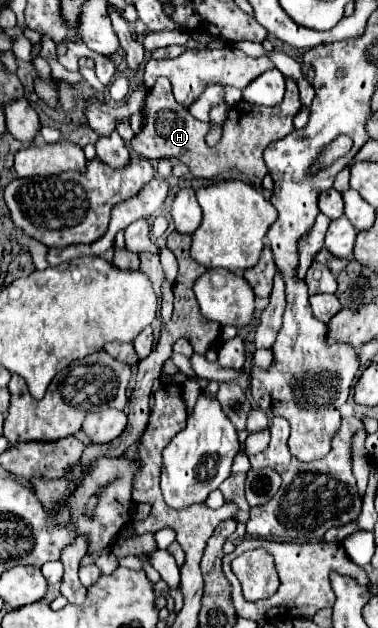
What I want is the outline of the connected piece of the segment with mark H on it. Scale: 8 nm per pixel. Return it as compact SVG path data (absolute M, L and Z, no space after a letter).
M158 78L154 88L148 92L144 102L144 128L132 138L132 150L148 160L158 158L176 158L182 164L186 164L196 178L218 178L224 172L240 172L244 174L252 184L260 186L262 178L268 174L268 168L264 164L262 152L268 144L272 144L278 138L284 138L292 132L292 118L300 110L300 98L298 98L298 86L292 78L286 80L286 96L280 106L266 108L266 106L254 106L248 102L240 102L230 108L230 116L226 122L226 130L222 136L222 142L214 148L206 146L204 136L208 134L208 124L196 120L188 108L178 106L168 78Z

